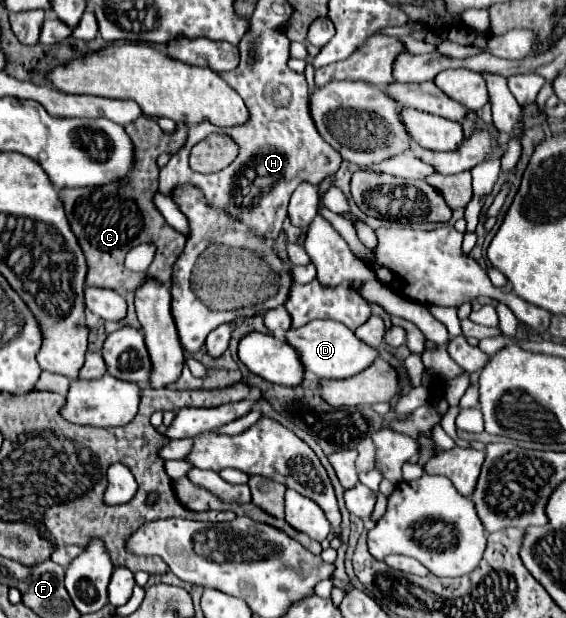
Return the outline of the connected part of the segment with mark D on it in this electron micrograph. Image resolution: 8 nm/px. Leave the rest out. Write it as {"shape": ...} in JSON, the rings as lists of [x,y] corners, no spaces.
{"shape":[[[312,321],[304,327],[290,329],[284,335],[286,343],[298,353],[298,359],[306,373],[316,375],[318,379],[346,379],[362,369],[366,369],[376,357],[378,351],[360,343],[356,335],[338,321]]]}

